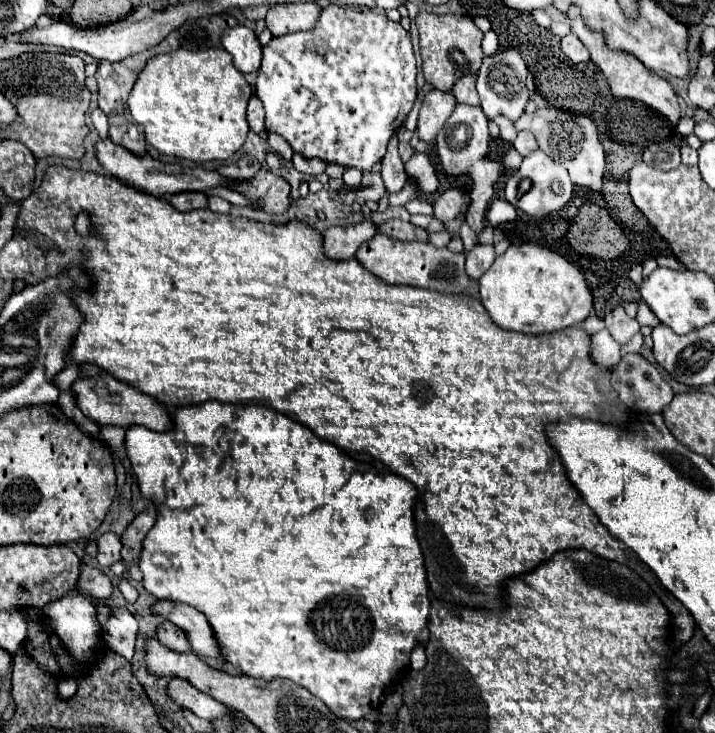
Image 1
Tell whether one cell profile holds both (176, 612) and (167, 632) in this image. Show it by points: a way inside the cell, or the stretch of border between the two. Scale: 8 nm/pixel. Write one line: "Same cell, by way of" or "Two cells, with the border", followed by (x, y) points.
Two cells, with the border (160, 620), (171, 621), (174, 625), (180, 627), (188, 636), (191, 650)

